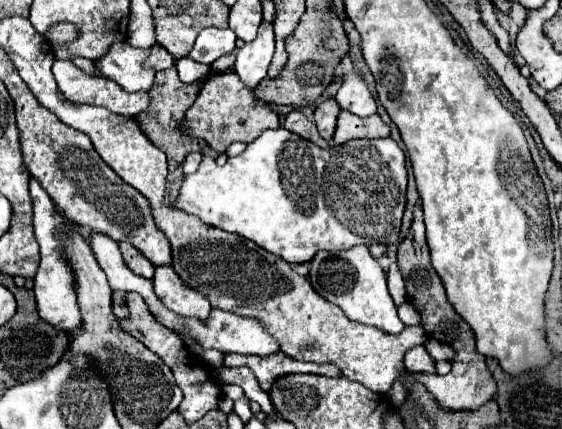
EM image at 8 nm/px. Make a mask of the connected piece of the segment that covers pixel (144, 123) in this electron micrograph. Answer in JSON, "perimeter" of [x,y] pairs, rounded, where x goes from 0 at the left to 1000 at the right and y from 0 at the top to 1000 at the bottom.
{"perimeter":[[[304,156],[304,161],[294,161],[294,166],[283,166],[276,175],[276,193],[272,193],[272,207],[265,212],[265,249],[258,259],[251,259],[240,277],[247,287],[247,301],[272,329],[276,343],[283,343],[294,361],[297,361],[297,375],[301,375],[301,399],[311,399],[326,371],[336,361],[336,357],[347,357],[347,352],[361,352],[368,338],[361,338],[361,329],[354,324],[343,324],[343,319],[333,319],[326,315],[315,296],[319,287],[326,282],[329,273],[329,259],[340,249],[340,240],[351,231],[358,203],[361,203],[365,184],[354,184],[347,193],[326,193],[315,175],[315,161]]]}

